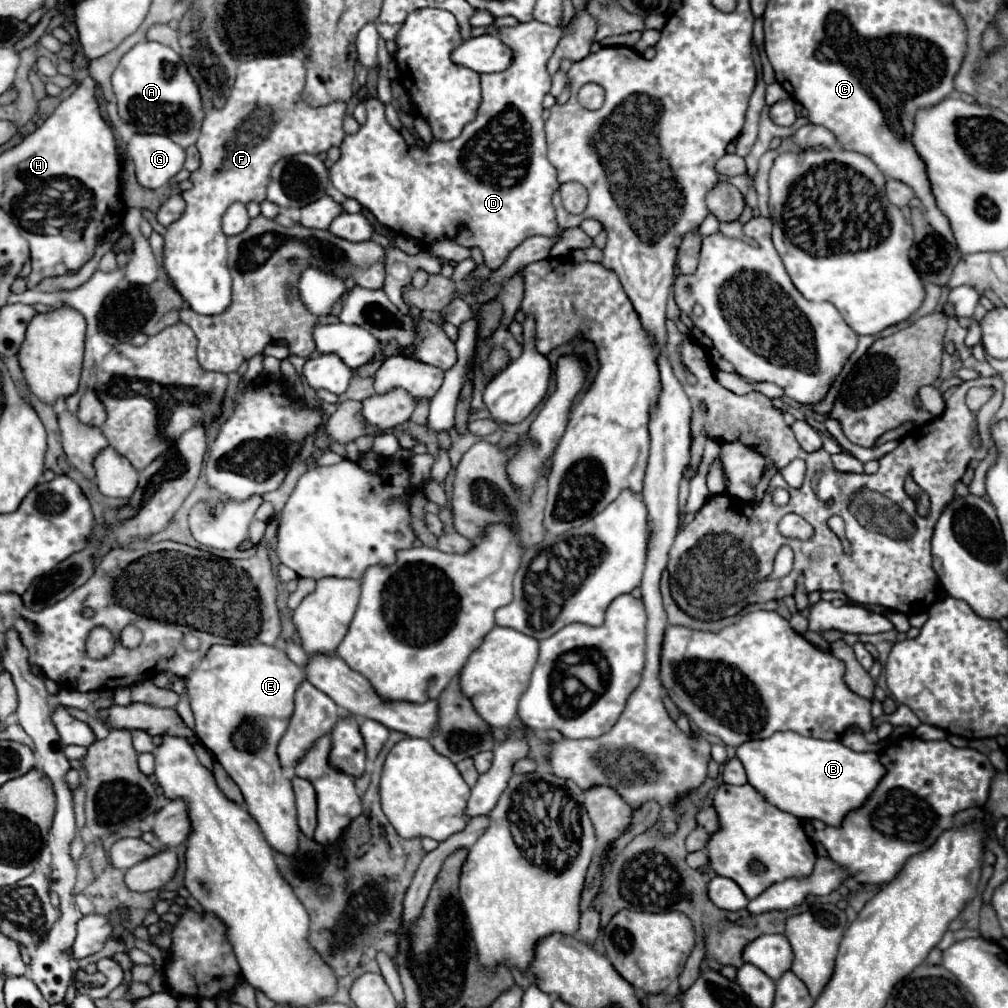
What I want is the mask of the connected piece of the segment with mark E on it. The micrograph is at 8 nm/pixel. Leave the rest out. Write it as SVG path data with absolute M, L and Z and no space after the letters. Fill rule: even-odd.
M216 645L210 647L198 667L186 677L188 699L196 721L196 735L208 747L226 773L236 781L244 795L248 813L258 821L264 839L280 853L294 855L298 851L298 819L294 805L294 791L288 777L284 777L282 767L276 757L278 741L288 729L292 711L294 711L294 693L296 687L304 681L304 671L294 665L286 653L272 645Z

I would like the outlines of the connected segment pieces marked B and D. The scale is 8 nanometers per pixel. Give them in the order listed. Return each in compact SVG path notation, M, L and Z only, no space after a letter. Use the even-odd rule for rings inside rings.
M780 731L768 739L748 741L736 751L736 757L746 769L748 783L772 805L798 819L820 819L830 827L840 827L840 819L844 819L848 811L856 811L884 777L884 765L878 753L858 753L840 741L802 737L794 731Z
M536 19L520 23L518 27L502 27L500 39L516 53L512 65L502 73L484 73L478 117L464 127L460 137L452 141L434 141L426 151L420 147L410 147L404 137L388 125L384 105L378 99L368 99L368 121L358 133L346 135L340 145L342 155L330 167L334 187L372 211L382 225L394 229L396 233L414 237L424 249L440 239L454 239L464 247L480 247L490 271L498 269L508 259L512 249L516 249L524 239L532 235L556 235L558 223L550 199L558 189L558 179L556 169L546 157L542 99L550 91L552 81L546 71L546 63L552 57L562 33L562 27L550 27Z

